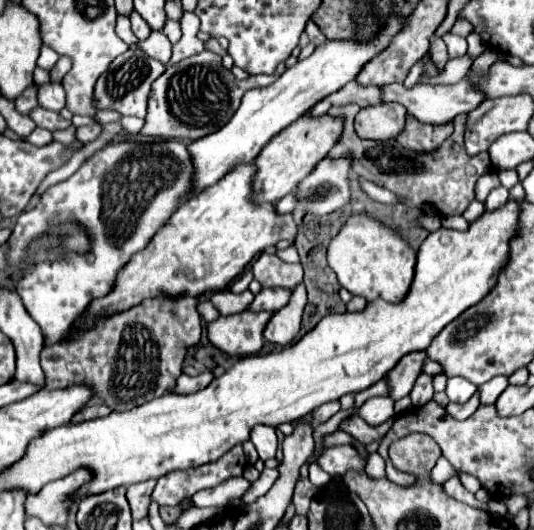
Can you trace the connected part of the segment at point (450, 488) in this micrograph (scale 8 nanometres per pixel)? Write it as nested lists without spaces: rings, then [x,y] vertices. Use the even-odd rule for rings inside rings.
[[[452,476],[450,480],[446,480],[442,484],[442,488],[444,488],[444,492],[448,496],[452,496],[452,498],[456,498],[460,502],[466,502],[466,504],[470,504],[474,508],[480,508],[480,510],[488,510],[488,502],[480,502],[480,500],[474,498],[474,494],[470,494],[468,490],[464,490],[464,486],[460,484],[460,478],[458,476]]]

